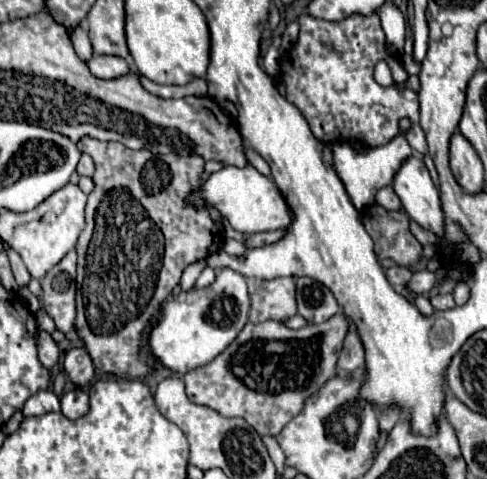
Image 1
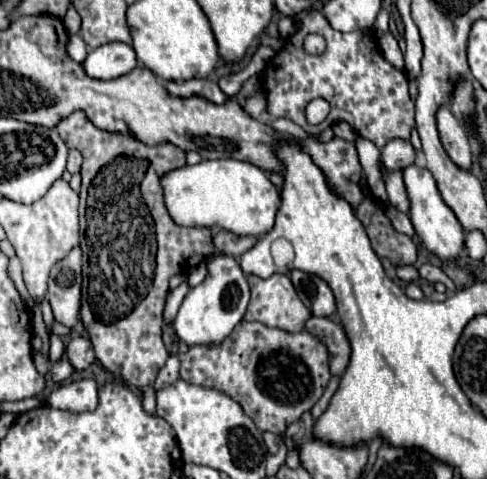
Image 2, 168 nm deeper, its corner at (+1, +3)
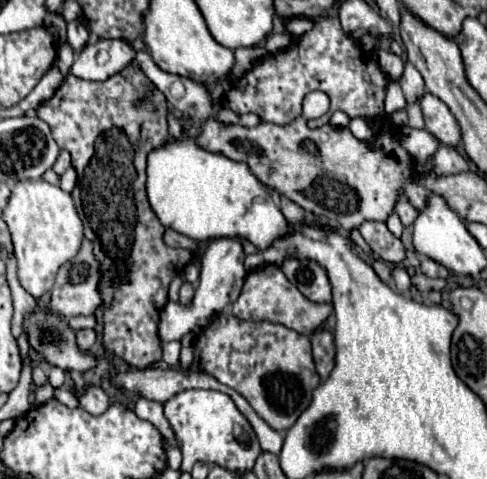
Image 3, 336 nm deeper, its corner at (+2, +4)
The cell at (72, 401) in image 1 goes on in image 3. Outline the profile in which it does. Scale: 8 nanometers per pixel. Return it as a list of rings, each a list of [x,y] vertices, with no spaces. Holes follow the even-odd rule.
[[[88,386],[88,388],[84,390],[84,394],[78,396],[78,402],[80,402],[80,406],[82,406],[86,412],[98,416],[98,414],[102,414],[102,412],[108,408],[110,398],[104,394],[104,390],[102,390],[100,386]]]

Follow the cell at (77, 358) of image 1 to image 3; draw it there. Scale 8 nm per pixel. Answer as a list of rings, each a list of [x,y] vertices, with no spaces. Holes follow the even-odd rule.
[[[78,330],[76,332],[76,342],[78,342],[78,348],[82,352],[88,352],[92,348],[92,344],[96,342],[96,334],[94,330]]]

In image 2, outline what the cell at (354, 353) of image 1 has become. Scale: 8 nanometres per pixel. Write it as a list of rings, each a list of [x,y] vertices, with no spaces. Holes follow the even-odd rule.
[[[311,317],[307,321],[305,329],[309,333],[313,333],[323,345],[327,345],[327,351],[331,355],[331,363],[329,363],[331,375],[341,375],[349,363],[349,353],[351,353],[351,347],[349,347],[343,327],[333,323],[331,319]]]

